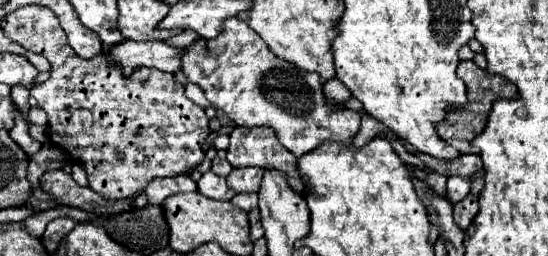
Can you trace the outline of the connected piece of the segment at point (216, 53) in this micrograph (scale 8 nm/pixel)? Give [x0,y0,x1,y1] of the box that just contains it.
[182,18,360,156]

